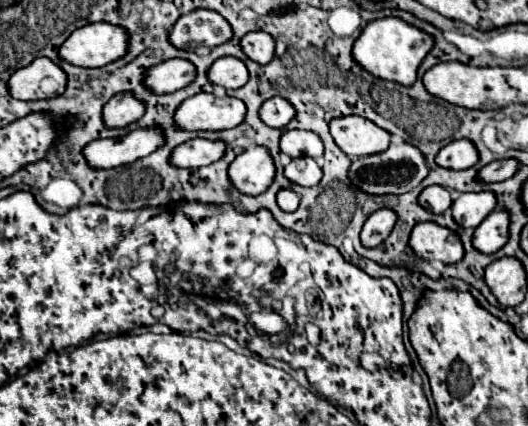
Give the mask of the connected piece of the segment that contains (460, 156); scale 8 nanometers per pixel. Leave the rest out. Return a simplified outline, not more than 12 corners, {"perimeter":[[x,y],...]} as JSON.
{"perimeter":[[453,140],[437,154],[445,168],[465,170],[479,162],[471,140]]}

